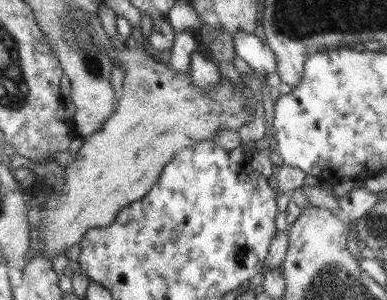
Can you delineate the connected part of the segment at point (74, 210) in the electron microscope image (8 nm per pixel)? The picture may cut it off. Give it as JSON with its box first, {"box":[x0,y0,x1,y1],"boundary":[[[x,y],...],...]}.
{"box":[27,16,254,260],"boundary":[[[91,16],[89,19],[89,32],[93,32],[93,42],[95,42],[97,47],[100,47],[101,51],[104,51],[111,61],[118,59],[121,62],[121,67],[125,73],[123,79],[123,93],[117,101],[117,108],[114,109],[114,112],[105,120],[102,128],[95,131],[89,137],[85,137],[82,140],[81,147],[74,149],[74,160],[63,169],[65,182],[63,182],[63,189],[61,192],[55,194],[55,192],[48,193],[44,199],[39,200],[38,197],[27,196],[27,207],[28,207],[28,220],[30,223],[30,248],[27,252],[28,259],[30,260],[33,256],[37,254],[43,254],[47,256],[50,260],[59,252],[64,254],[67,247],[75,245],[84,238],[84,233],[88,229],[93,229],[94,227],[109,227],[113,223],[113,220],[116,218],[116,215],[119,213],[119,210],[126,205],[129,205],[131,202],[141,199],[144,195],[147,195],[147,192],[151,191],[151,186],[159,180],[159,176],[163,172],[163,168],[174,158],[174,155],[177,155],[180,151],[183,151],[186,147],[191,147],[195,143],[199,143],[204,139],[214,140],[221,133],[223,129],[234,129],[238,130],[242,125],[248,124],[249,117],[249,108],[248,104],[253,108],[254,104],[251,101],[253,99],[253,90],[246,86],[243,81],[239,85],[233,84],[229,78],[224,76],[220,77],[220,82],[209,91],[200,90],[196,88],[191,81],[190,72],[191,69],[186,72],[175,71],[169,64],[160,62],[152,58],[145,50],[142,49],[140,45],[136,43],[124,44],[119,49],[117,46],[114,46],[114,41],[105,34],[102,24],[98,19],[98,16]]]}

